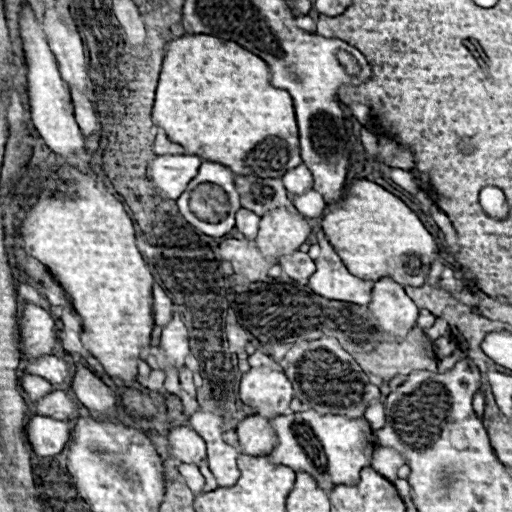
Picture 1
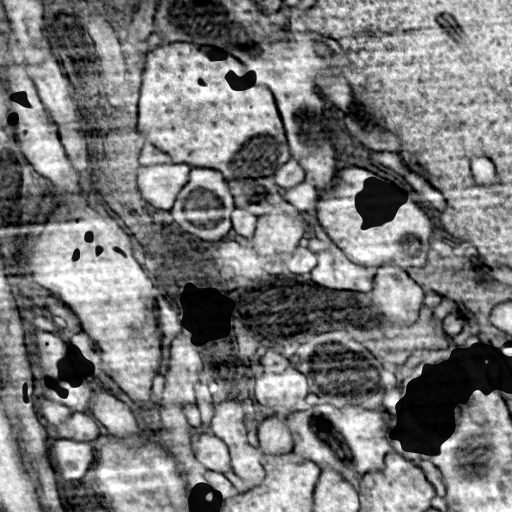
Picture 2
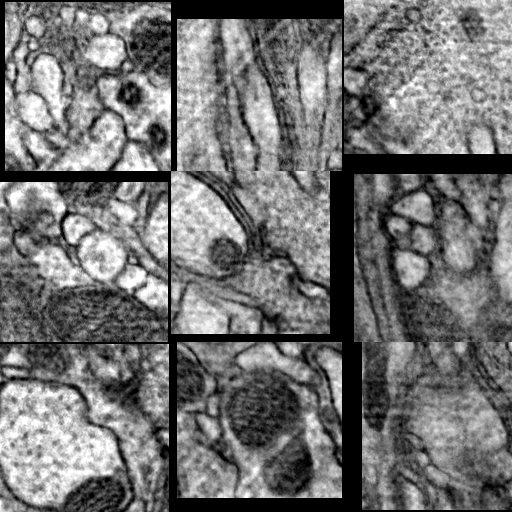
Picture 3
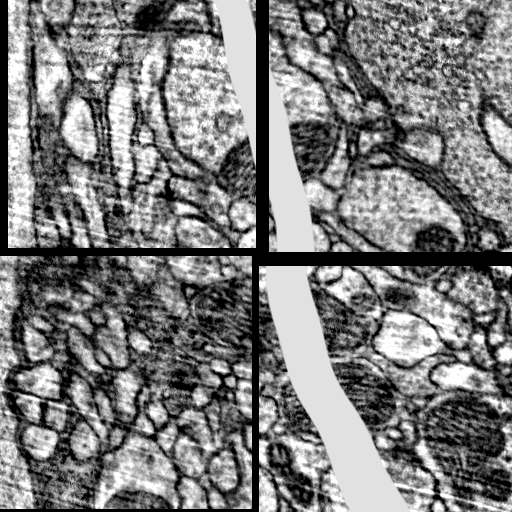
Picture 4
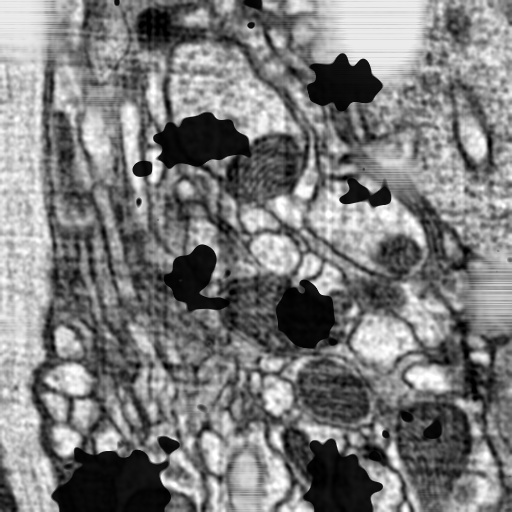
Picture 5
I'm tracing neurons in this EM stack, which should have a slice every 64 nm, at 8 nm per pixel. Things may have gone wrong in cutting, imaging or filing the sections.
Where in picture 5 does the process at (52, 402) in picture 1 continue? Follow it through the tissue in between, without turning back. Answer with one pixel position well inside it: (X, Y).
(86, 413)

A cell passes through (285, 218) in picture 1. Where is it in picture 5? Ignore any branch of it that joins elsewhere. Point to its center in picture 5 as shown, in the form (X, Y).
(279, 254)

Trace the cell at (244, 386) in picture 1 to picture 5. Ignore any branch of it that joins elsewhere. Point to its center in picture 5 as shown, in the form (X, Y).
(279, 395)

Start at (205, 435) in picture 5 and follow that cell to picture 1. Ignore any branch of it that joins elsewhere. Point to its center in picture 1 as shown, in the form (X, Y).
(184, 444)

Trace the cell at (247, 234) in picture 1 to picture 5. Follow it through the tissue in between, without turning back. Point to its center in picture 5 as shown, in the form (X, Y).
(255, 220)

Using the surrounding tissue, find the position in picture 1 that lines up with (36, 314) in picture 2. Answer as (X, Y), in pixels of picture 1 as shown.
(31, 288)

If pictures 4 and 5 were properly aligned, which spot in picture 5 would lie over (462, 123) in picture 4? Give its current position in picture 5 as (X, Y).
(438, 133)

